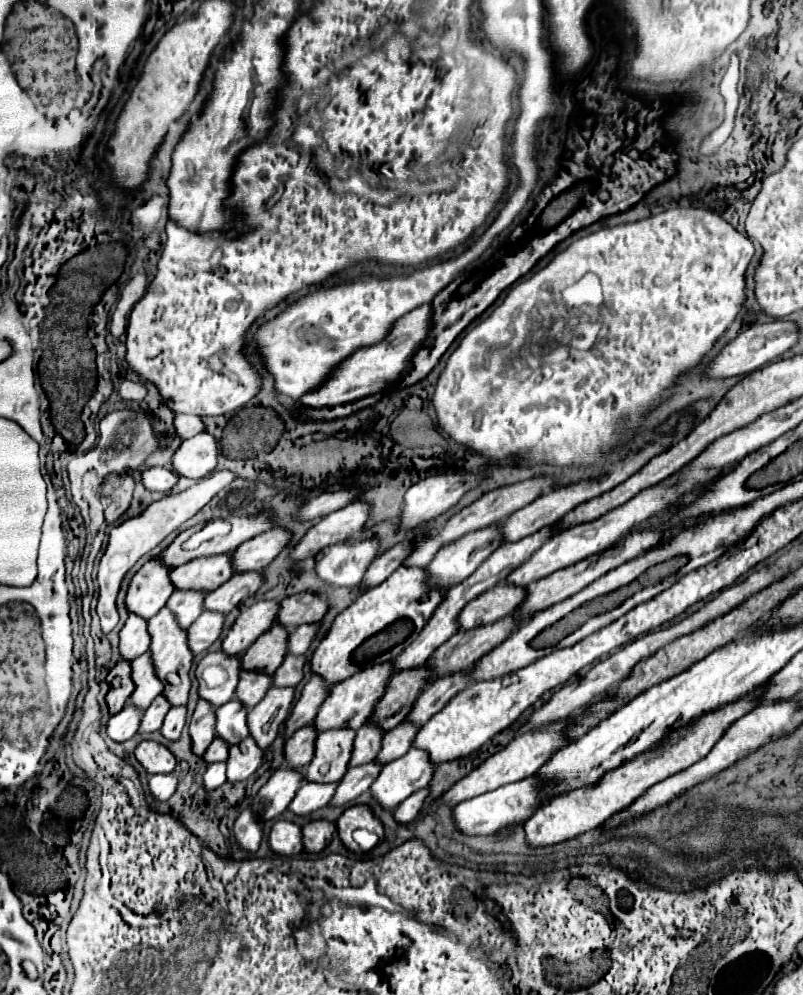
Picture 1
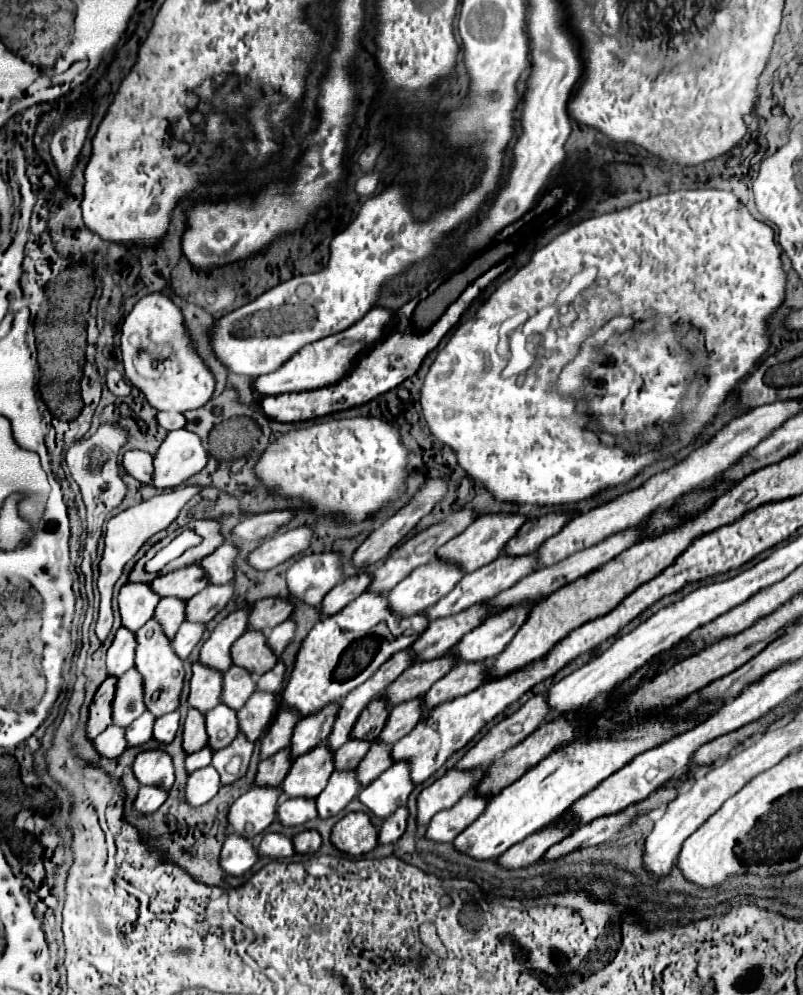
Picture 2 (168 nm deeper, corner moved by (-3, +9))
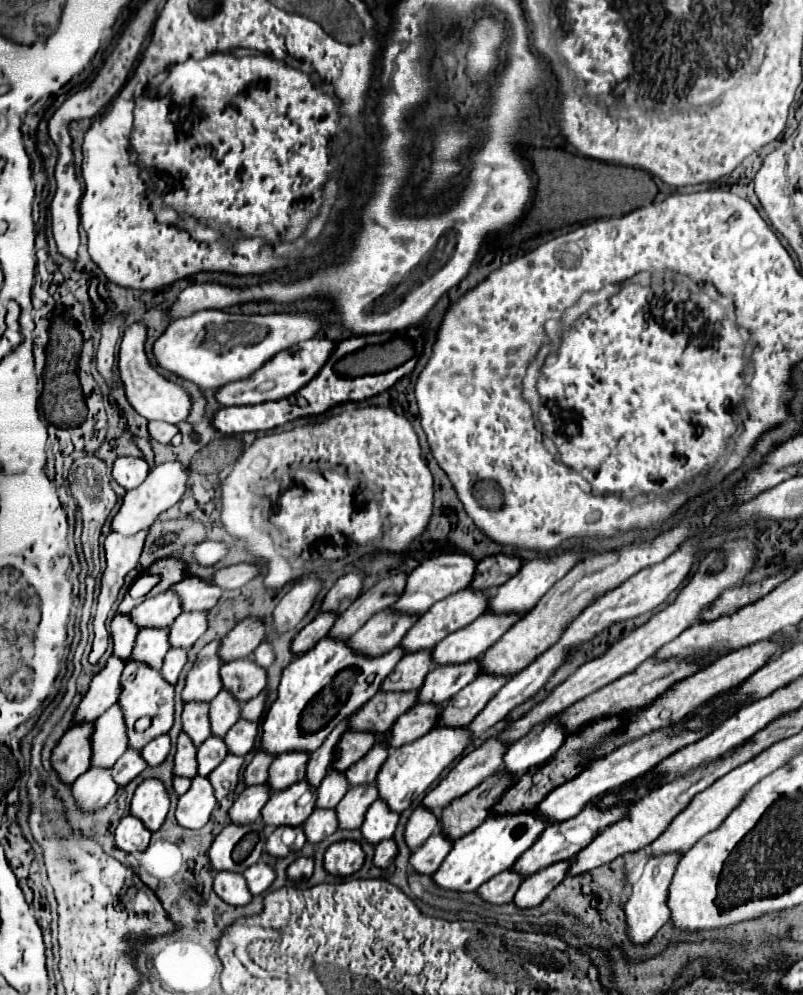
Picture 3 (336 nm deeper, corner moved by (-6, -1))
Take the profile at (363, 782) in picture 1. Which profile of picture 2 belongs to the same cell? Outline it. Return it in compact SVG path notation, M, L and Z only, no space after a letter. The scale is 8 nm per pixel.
M355 770L351 774L331 774L327 788L315 798L317 816L331 818L339 814L359 792L359 782L355 778Z

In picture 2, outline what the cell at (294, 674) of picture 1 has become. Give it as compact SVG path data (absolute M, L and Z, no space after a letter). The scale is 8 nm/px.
M279 662L277 666L273 666L269 672L265 672L263 676L257 678L257 690L267 690L267 692L281 692L285 682L285 666L283 662Z

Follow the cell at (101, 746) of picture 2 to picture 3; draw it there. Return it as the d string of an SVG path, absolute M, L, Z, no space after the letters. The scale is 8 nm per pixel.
M88 768L78 780L72 784L74 798L84 810L100 808L108 804L118 786L110 776L110 768Z

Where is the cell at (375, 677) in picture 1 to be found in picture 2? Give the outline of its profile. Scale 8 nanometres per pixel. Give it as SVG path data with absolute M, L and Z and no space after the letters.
M331 706L331 710L323 710L323 714L315 714L315 718L303 718L297 722L291 736L291 744L289 744L291 760L307 754L309 750L313 750L315 746L327 740L333 728L337 710L339 706Z

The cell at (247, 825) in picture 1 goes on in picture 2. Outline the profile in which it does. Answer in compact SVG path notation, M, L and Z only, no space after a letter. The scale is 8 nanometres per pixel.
M243 838L225 840L221 856L219 856L219 864L225 874L239 878L245 872L249 872L255 862L257 862L257 858L255 858L255 850L253 850L251 842L243 842Z

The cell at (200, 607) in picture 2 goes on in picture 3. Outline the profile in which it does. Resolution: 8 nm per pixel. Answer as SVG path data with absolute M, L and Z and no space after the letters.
M184 612L170 626L172 648L192 648L206 632L206 612Z

